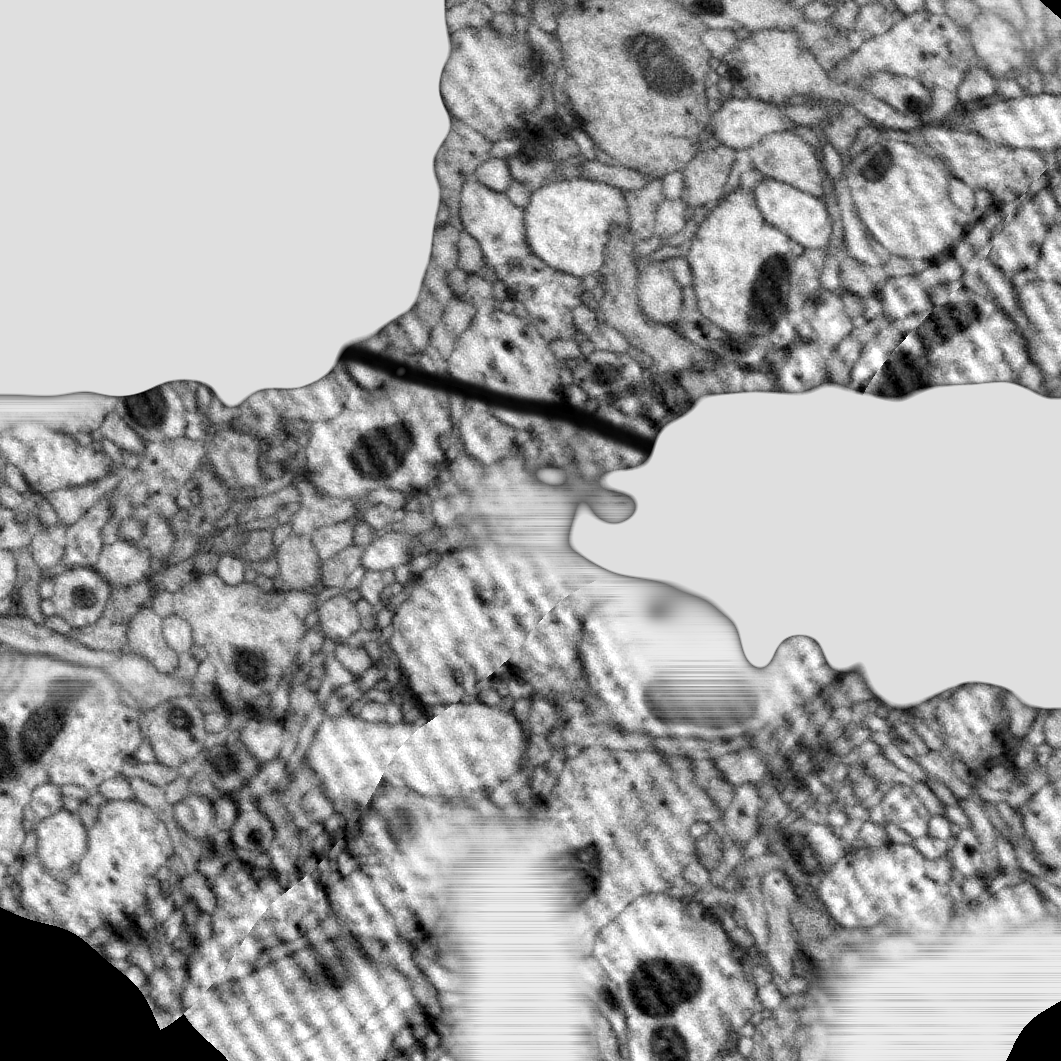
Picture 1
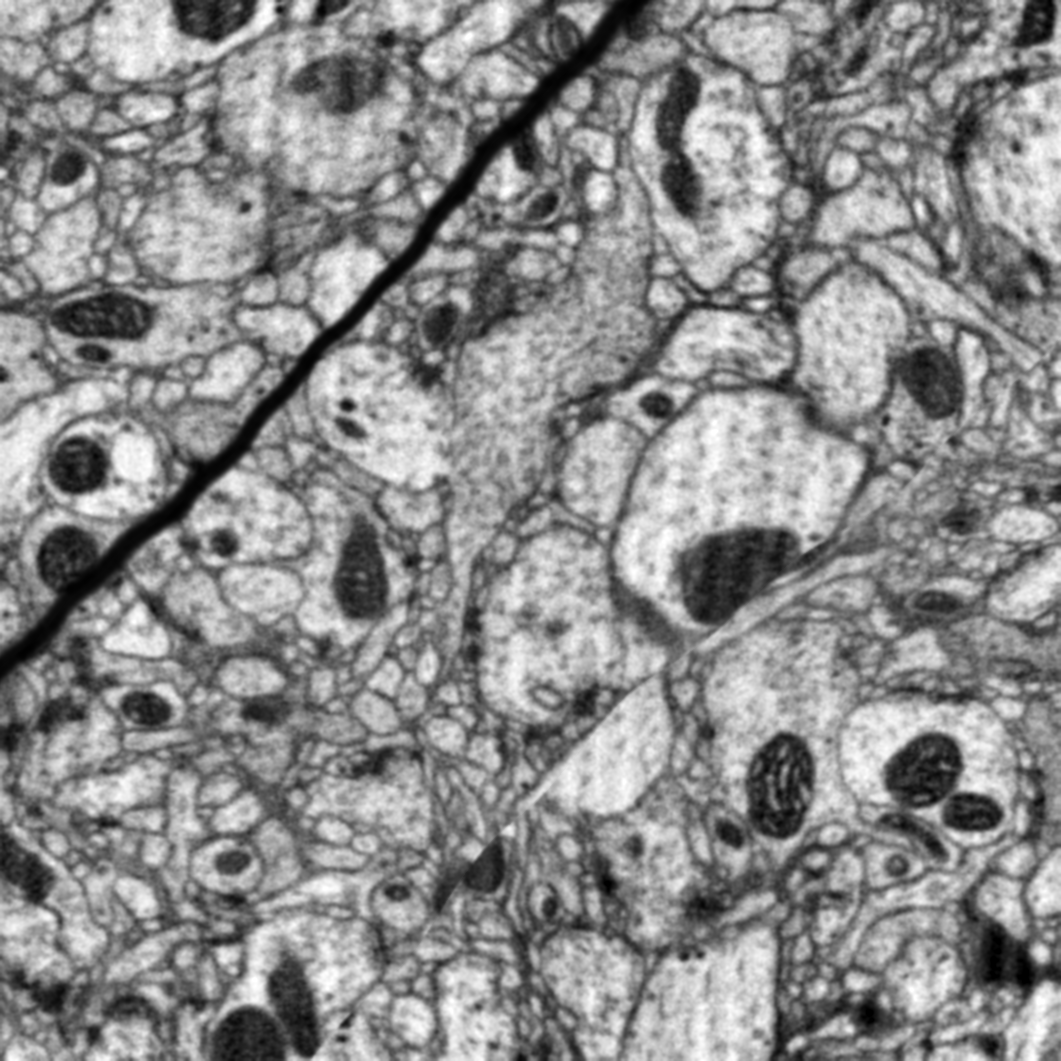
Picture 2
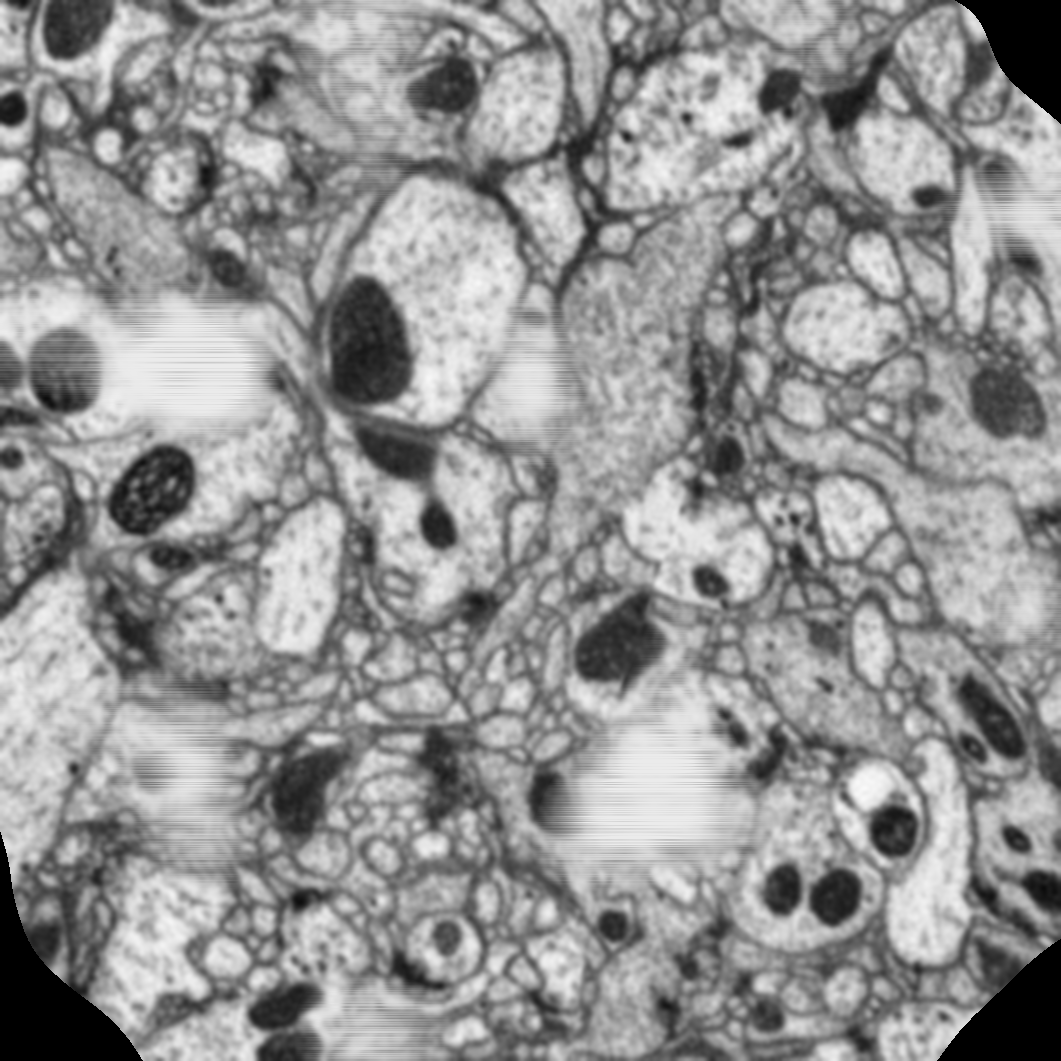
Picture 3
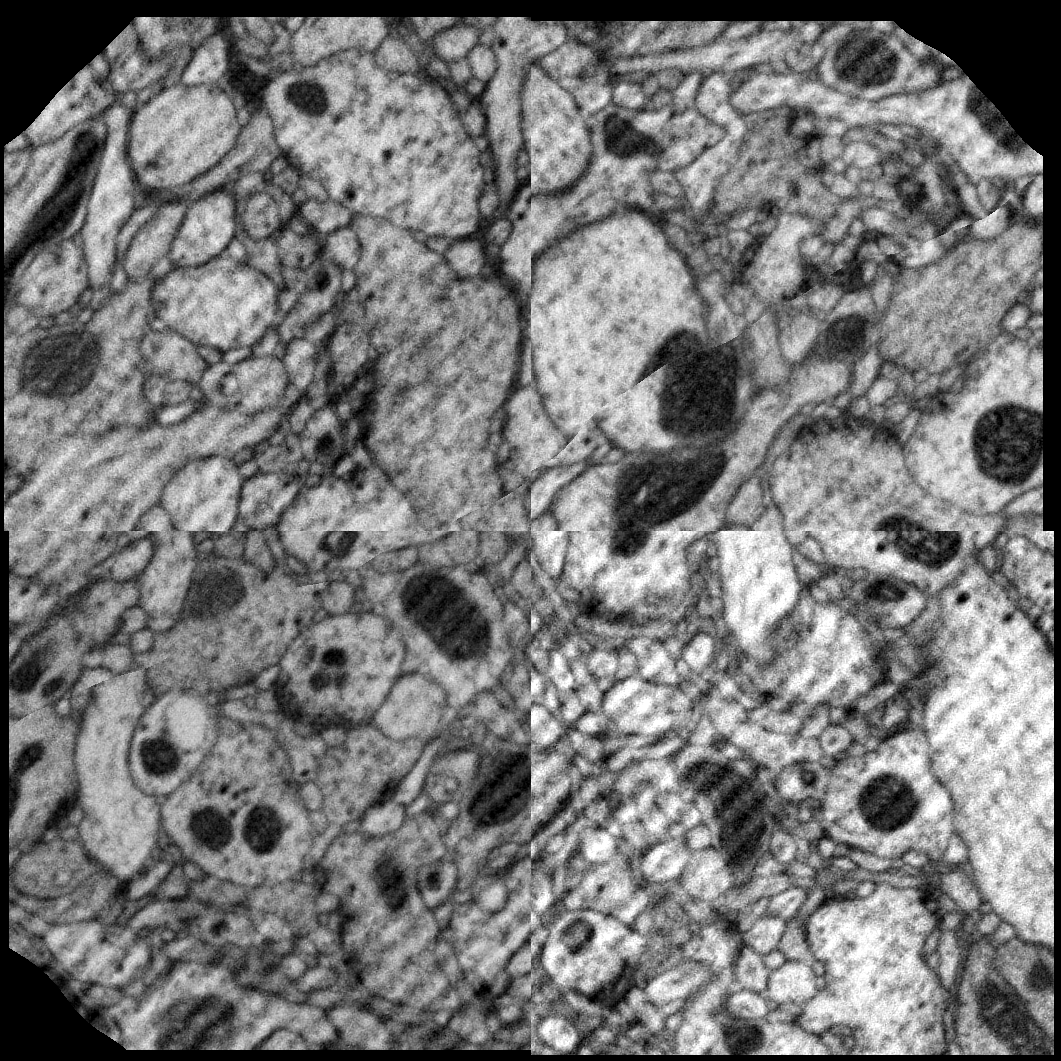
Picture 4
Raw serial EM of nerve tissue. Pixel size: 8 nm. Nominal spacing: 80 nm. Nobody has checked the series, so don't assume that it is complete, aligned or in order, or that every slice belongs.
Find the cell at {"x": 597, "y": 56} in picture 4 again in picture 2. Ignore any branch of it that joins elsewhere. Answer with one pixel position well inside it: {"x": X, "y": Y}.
{"x": 920, "y": 247}

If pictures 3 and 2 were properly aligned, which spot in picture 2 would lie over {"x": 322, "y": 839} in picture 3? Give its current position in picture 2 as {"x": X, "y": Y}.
{"x": 408, "y": 897}

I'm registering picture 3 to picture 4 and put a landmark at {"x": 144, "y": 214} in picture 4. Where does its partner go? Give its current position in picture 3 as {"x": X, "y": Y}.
{"x": 934, "y": 243}

